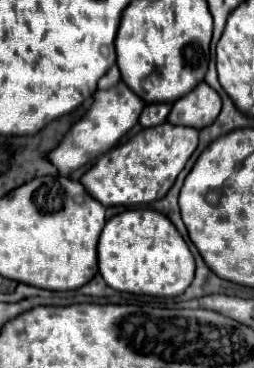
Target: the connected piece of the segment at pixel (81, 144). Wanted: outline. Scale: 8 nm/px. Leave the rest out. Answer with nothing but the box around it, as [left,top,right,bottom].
[49,81,145,177]

